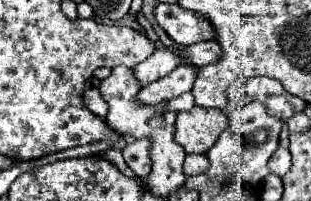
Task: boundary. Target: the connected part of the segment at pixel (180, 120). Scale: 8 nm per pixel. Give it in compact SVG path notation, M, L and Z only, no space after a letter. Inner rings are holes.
M193 107L189 111L177 113L175 121L175 141L185 149L185 153L207 153L209 147L227 129L227 115L219 109Z

